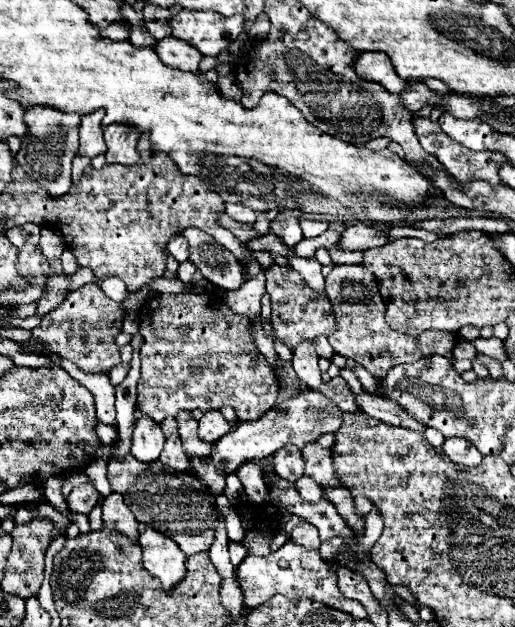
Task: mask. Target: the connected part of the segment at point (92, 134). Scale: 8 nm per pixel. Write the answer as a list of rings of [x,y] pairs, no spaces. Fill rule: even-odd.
[[[96,110],[82,118],[80,150],[78,150],[80,156],[94,158],[96,154],[106,152],[106,144],[102,138],[102,118],[104,118],[104,110]]]

